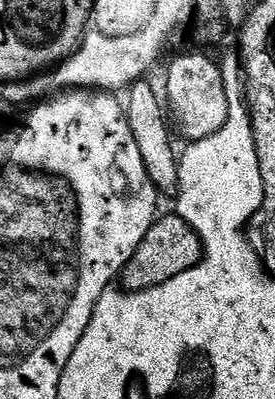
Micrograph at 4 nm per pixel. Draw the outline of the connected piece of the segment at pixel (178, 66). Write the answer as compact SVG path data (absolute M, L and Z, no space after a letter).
M198 52L191 56L178 56L167 66L164 100L168 105L169 115L172 120L174 115L174 120L182 131L183 141L193 142L208 138L218 132L226 121L228 109L221 69L217 63L214 65Z

